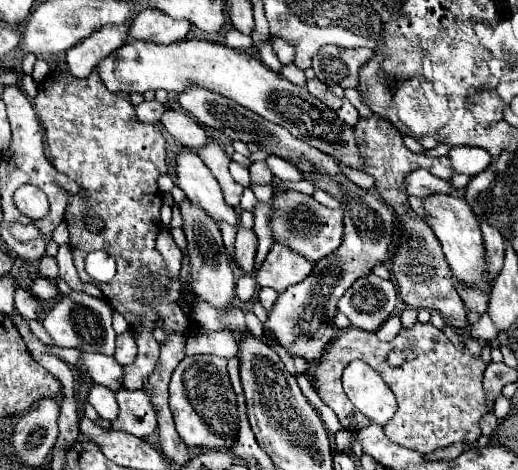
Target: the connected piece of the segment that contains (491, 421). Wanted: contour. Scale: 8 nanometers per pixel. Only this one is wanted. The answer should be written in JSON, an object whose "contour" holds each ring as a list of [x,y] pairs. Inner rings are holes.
{"contour":[[[487,413],[487,415],[483,415],[483,417],[481,417],[479,425],[481,425],[483,435],[493,435],[493,431],[495,431],[495,429],[497,429],[497,425],[499,425],[499,419],[497,419],[493,413]]]}

